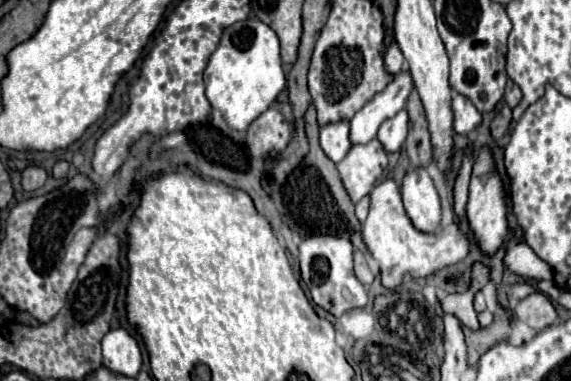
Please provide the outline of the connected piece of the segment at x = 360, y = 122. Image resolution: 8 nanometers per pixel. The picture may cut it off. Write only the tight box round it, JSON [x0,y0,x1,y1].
[351,69,413,143]

